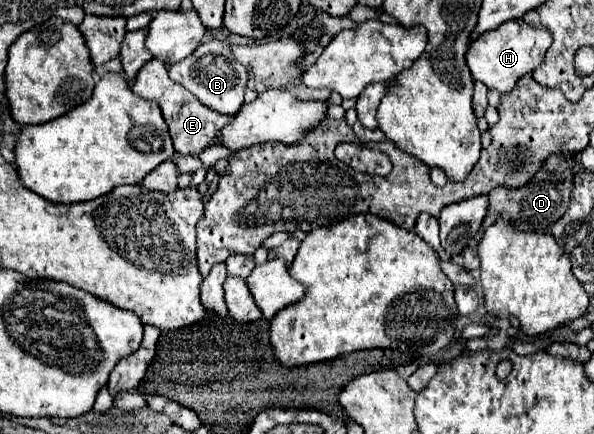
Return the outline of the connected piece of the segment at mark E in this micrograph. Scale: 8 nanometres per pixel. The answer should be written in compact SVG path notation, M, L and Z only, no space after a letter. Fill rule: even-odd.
M157 58L147 62L139 70L131 90L135 94L139 94L141 98L155 100L161 106L163 118L165 118L165 122L169 126L169 134L173 138L173 146L183 156L187 156L187 154L199 156L205 148L221 144L219 130L233 120L233 116L227 116L227 114L215 114L215 110L209 110L207 106L197 102L197 98L193 98L193 94L189 94L181 84L175 84L173 80L169 80L167 66L161 60L157 60Z

